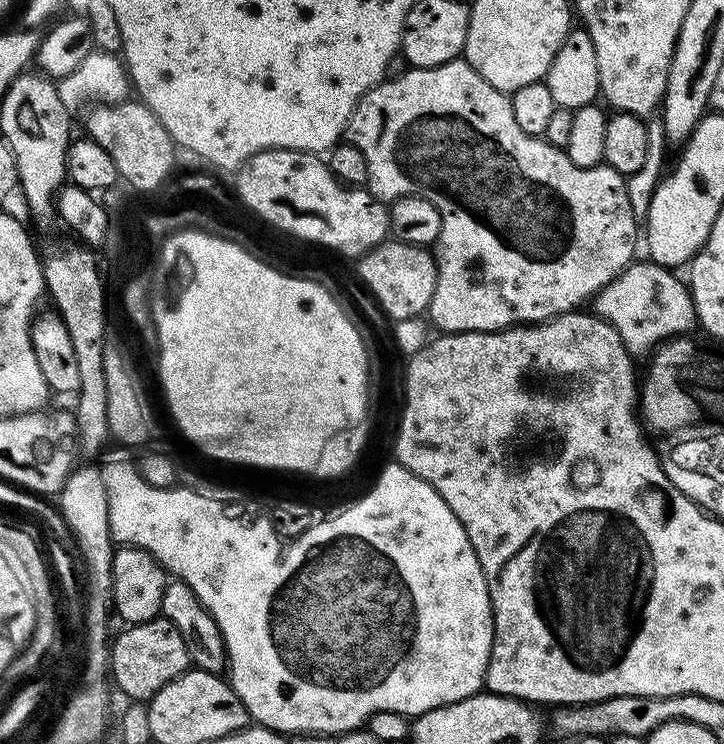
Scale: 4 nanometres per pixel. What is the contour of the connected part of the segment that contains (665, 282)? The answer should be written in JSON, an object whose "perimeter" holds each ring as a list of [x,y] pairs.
{"perimeter":[[[644,258],[642,262],[633,262],[618,274],[608,285],[594,297],[594,312],[602,320],[608,321],[618,330],[622,342],[633,357],[647,357],[661,342],[667,342],[677,336],[691,333],[691,328],[697,327],[696,311],[692,301],[692,293],[688,291],[687,283],[676,277],[677,273],[670,268],[663,268],[661,264],[654,264]]]}

